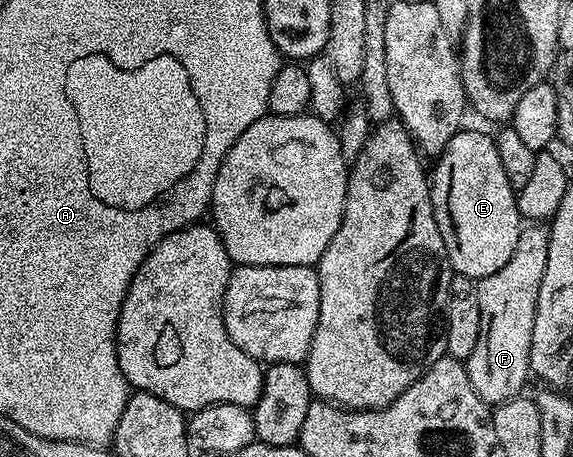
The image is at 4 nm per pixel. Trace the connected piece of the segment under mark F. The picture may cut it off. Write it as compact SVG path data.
M542 225L523 226L516 241L516 249L504 265L488 277L477 280L480 297L480 337L476 349L465 359L466 372L483 401L488 405L516 399L523 394L522 386L530 374L530 346L532 325L536 317L536 297L548 261L549 230Z

